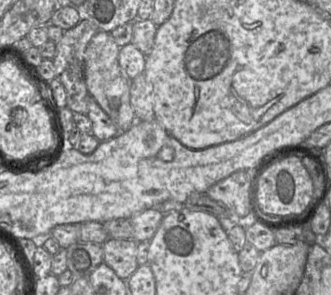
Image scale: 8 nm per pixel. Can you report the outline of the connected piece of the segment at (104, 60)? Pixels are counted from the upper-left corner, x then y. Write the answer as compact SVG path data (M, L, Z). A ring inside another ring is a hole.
M98 31L89 41L83 60L85 84L89 95L111 118L119 132L128 130L136 121L130 102L130 81L121 70L118 62L120 47L110 33Z

